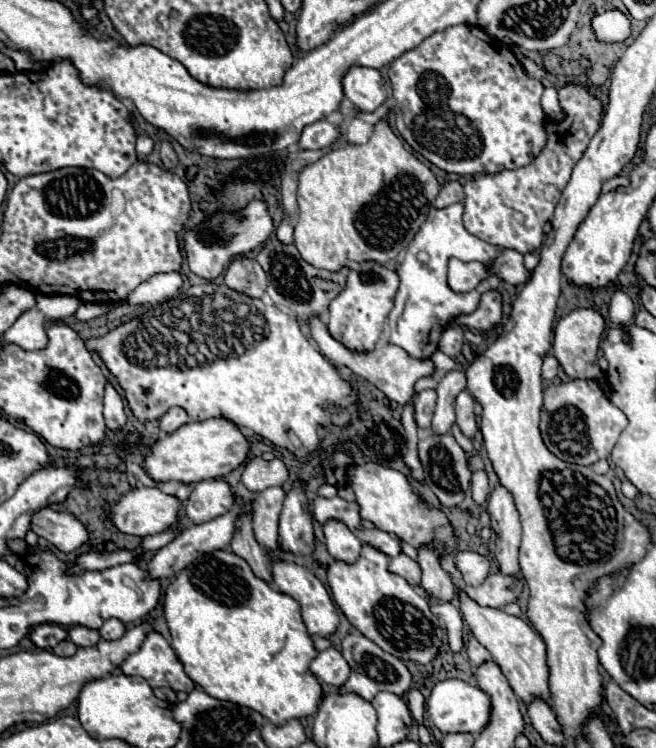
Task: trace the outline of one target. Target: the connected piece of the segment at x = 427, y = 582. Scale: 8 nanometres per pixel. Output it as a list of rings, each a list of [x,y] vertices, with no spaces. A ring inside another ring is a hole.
[[[421,548],[417,562],[423,570],[421,586],[431,596],[431,600],[433,602],[441,602],[441,600],[451,602],[453,596],[455,596],[455,590],[453,590],[453,584],[451,584],[451,578],[447,576],[447,572],[439,566],[435,552]]]

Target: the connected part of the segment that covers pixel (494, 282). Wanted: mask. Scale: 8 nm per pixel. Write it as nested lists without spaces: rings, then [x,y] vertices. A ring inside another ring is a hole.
[[[461,202],[441,210],[431,208],[427,222],[421,226],[411,246],[407,248],[405,260],[397,266],[399,288],[395,294],[393,310],[389,314],[389,344],[403,348],[411,358],[431,358],[433,352],[437,352],[441,332],[449,326],[449,322],[459,314],[473,312],[479,306],[479,296],[487,290],[499,288],[501,284],[501,280],[491,274],[471,292],[453,292],[447,284],[447,260],[455,256],[463,262],[481,262],[491,268],[499,254],[499,246],[491,246],[465,230]]]

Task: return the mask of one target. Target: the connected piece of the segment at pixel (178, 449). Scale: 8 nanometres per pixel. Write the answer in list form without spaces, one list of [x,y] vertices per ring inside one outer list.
[[[209,418],[203,422],[189,422],[181,426],[177,432],[167,434],[165,438],[157,440],[151,454],[145,458],[143,466],[147,474],[157,482],[179,480],[179,482],[201,482],[209,478],[223,478],[241,466],[247,460],[251,442],[227,418]]]

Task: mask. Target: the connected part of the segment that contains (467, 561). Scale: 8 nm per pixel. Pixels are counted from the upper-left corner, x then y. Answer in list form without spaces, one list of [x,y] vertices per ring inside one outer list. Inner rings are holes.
[[[459,552],[459,554],[455,554],[455,564],[457,564],[459,572],[463,574],[465,584],[469,584],[469,586],[481,584],[489,574],[487,558],[477,554],[477,552]]]

